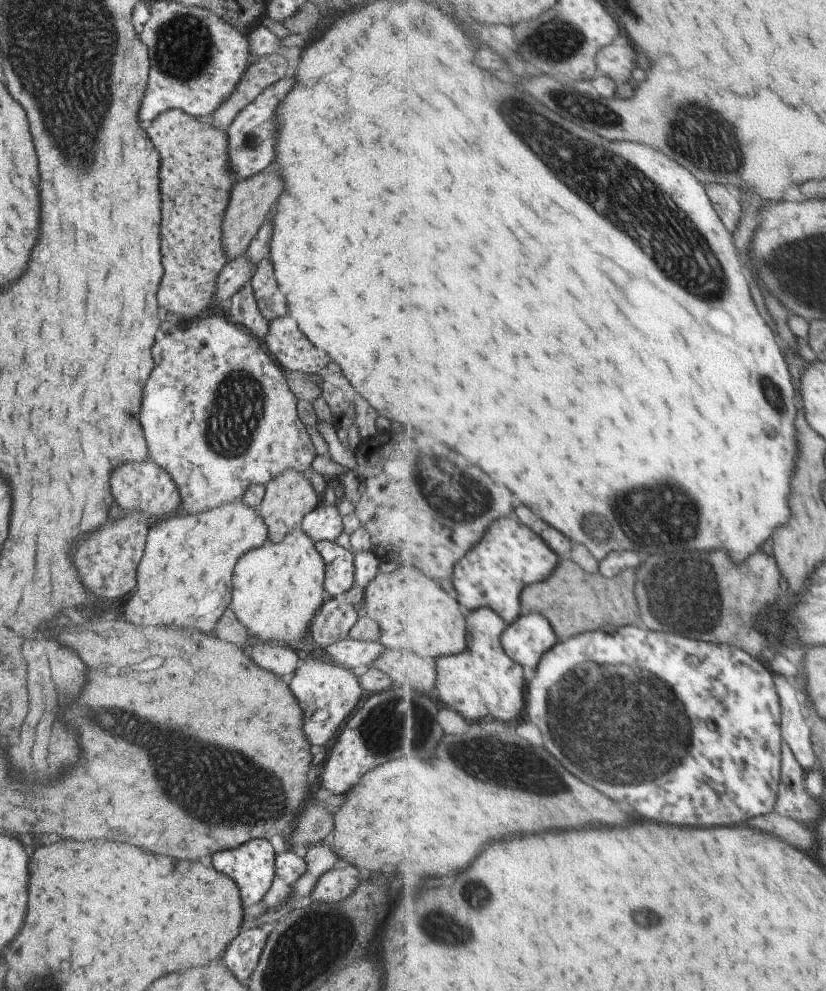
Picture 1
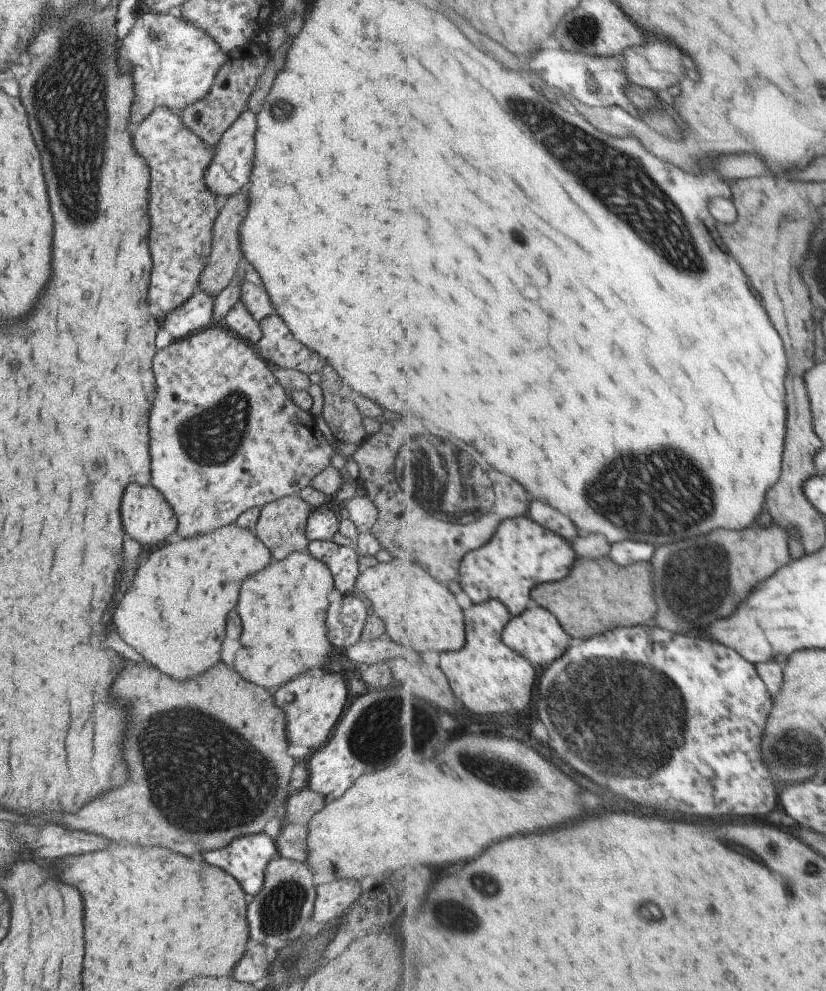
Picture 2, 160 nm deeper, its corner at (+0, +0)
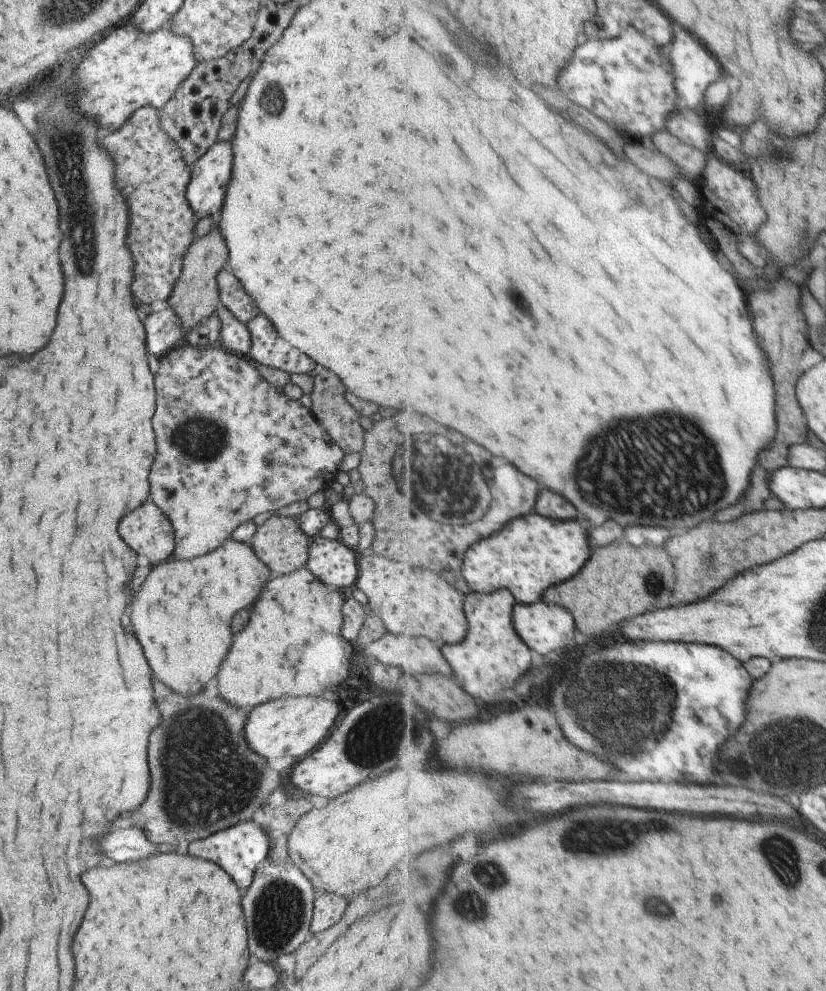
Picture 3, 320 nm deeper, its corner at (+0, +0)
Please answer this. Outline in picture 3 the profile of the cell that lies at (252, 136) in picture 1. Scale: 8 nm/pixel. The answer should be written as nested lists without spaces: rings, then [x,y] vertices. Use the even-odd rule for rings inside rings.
[[[221,141],[215,142],[207,148],[207,151],[190,168],[191,180],[187,184],[185,190],[185,198],[187,198],[187,206],[191,208],[193,216],[199,221],[201,218],[213,218],[215,214],[219,214],[223,198],[225,198],[225,190],[227,184],[231,182],[231,142]]]

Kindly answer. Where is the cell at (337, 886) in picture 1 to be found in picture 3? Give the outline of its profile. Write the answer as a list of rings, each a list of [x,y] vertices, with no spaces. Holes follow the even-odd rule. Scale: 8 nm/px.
[[[321,894],[312,903],[312,916],[308,932],[323,932],[325,928],[333,926],[345,910],[345,900],[335,894]]]

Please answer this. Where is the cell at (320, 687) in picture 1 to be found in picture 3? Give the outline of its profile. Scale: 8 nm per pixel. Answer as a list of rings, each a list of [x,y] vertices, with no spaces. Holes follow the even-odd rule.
[[[279,698],[255,706],[245,720],[243,738],[251,750],[263,758],[299,758],[314,751],[324,741],[327,731],[337,716],[337,706],[321,698]]]

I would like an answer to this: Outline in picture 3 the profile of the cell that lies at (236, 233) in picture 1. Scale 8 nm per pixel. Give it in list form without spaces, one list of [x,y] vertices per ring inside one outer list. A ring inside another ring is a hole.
[[[215,224],[205,236],[193,240],[187,248],[187,252],[183,256],[183,264],[181,264],[181,274],[167,299],[185,332],[190,331],[201,320],[209,318],[219,308],[220,301],[215,278],[217,272],[221,272],[221,268],[227,265],[227,256],[227,246],[223,241],[223,234],[219,232],[219,228]]]

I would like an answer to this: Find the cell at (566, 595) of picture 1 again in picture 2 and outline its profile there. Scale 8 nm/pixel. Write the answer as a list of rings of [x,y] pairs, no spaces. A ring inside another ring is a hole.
[[[603,556],[599,560],[579,558],[573,568],[573,574],[567,580],[541,584],[539,588],[535,588],[531,598],[536,605],[551,608],[551,612],[555,612],[555,616],[563,620],[563,626],[575,638],[589,638],[611,628],[651,622],[659,608],[655,600],[655,582],[649,582],[651,576],[653,566],[645,562],[635,562],[631,566],[621,568],[617,562],[613,562],[611,556]]]

